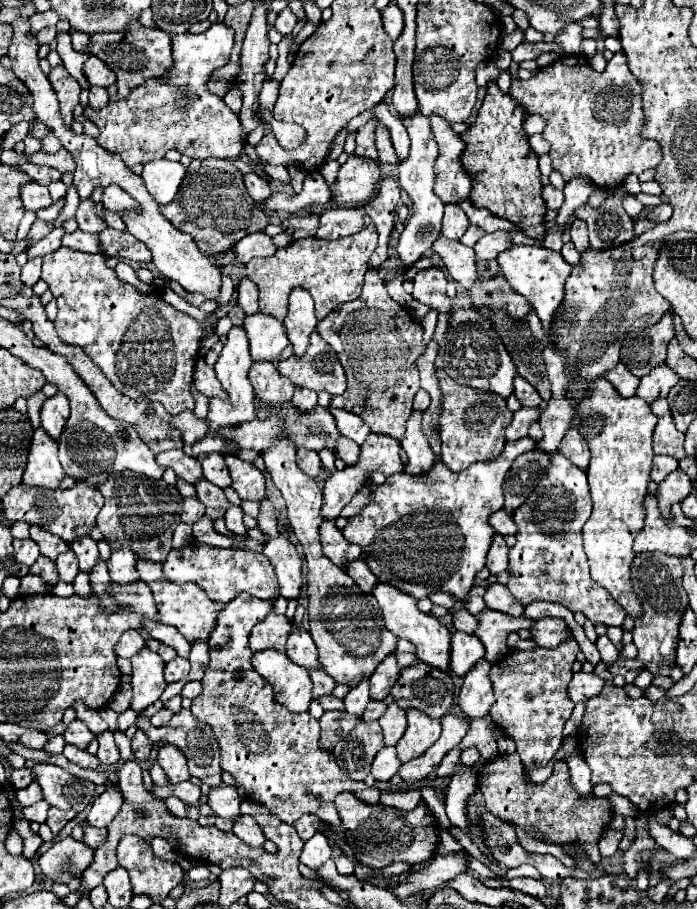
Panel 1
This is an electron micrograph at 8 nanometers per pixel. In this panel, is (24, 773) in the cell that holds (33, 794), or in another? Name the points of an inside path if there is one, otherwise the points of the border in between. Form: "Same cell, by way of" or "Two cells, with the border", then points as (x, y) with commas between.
Two cells, with the border (14, 790), (28, 788), (35, 780)

